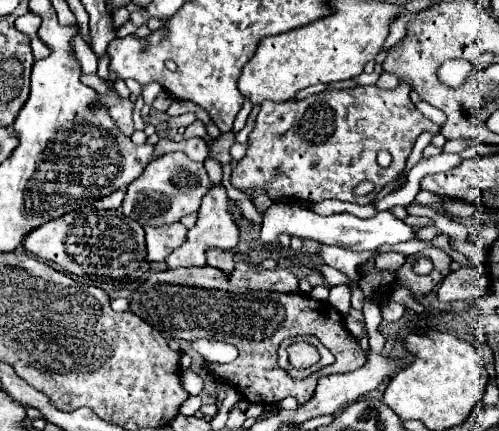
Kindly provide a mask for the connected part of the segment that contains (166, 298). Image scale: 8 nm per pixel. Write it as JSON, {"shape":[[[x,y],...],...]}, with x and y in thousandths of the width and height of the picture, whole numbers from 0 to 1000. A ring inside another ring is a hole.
{"shape":[[[425,617],[301,631],[297,650],[273,664],[261,691],[261,719],[333,784],[345,780],[373,794],[389,794],[393,784],[433,784],[469,798],[481,817],[469,840],[413,849],[433,877],[457,882],[473,910],[505,937],[557,937],[573,919],[589,919],[597,942],[605,942],[629,919],[641,872],[705,863],[733,840],[733,821],[693,766],[685,733],[661,705],[641,705],[601,677],[485,677],[465,668],[445,626]],[[601,775],[629,775],[673,826],[673,840],[609,882],[585,882],[557,854],[553,812],[569,784]]]}

